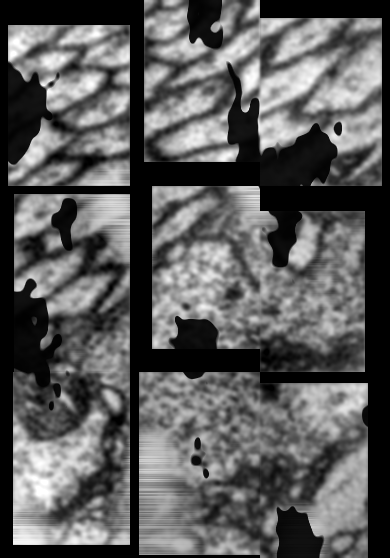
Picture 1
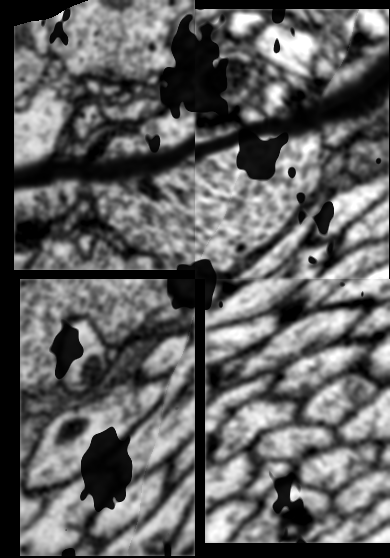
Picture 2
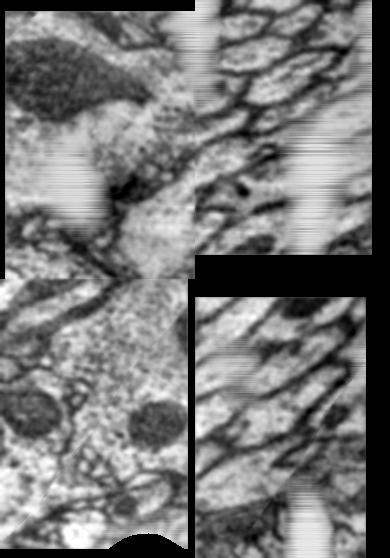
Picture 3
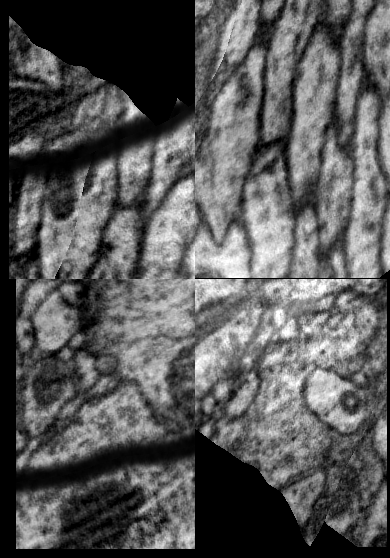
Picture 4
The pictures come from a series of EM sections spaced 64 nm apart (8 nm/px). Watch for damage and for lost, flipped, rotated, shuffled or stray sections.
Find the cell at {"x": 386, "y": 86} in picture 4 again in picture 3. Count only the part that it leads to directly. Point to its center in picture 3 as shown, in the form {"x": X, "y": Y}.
{"x": 285, "y": 81}

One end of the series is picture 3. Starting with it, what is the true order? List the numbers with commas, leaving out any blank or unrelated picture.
3, 4, 2, 1

